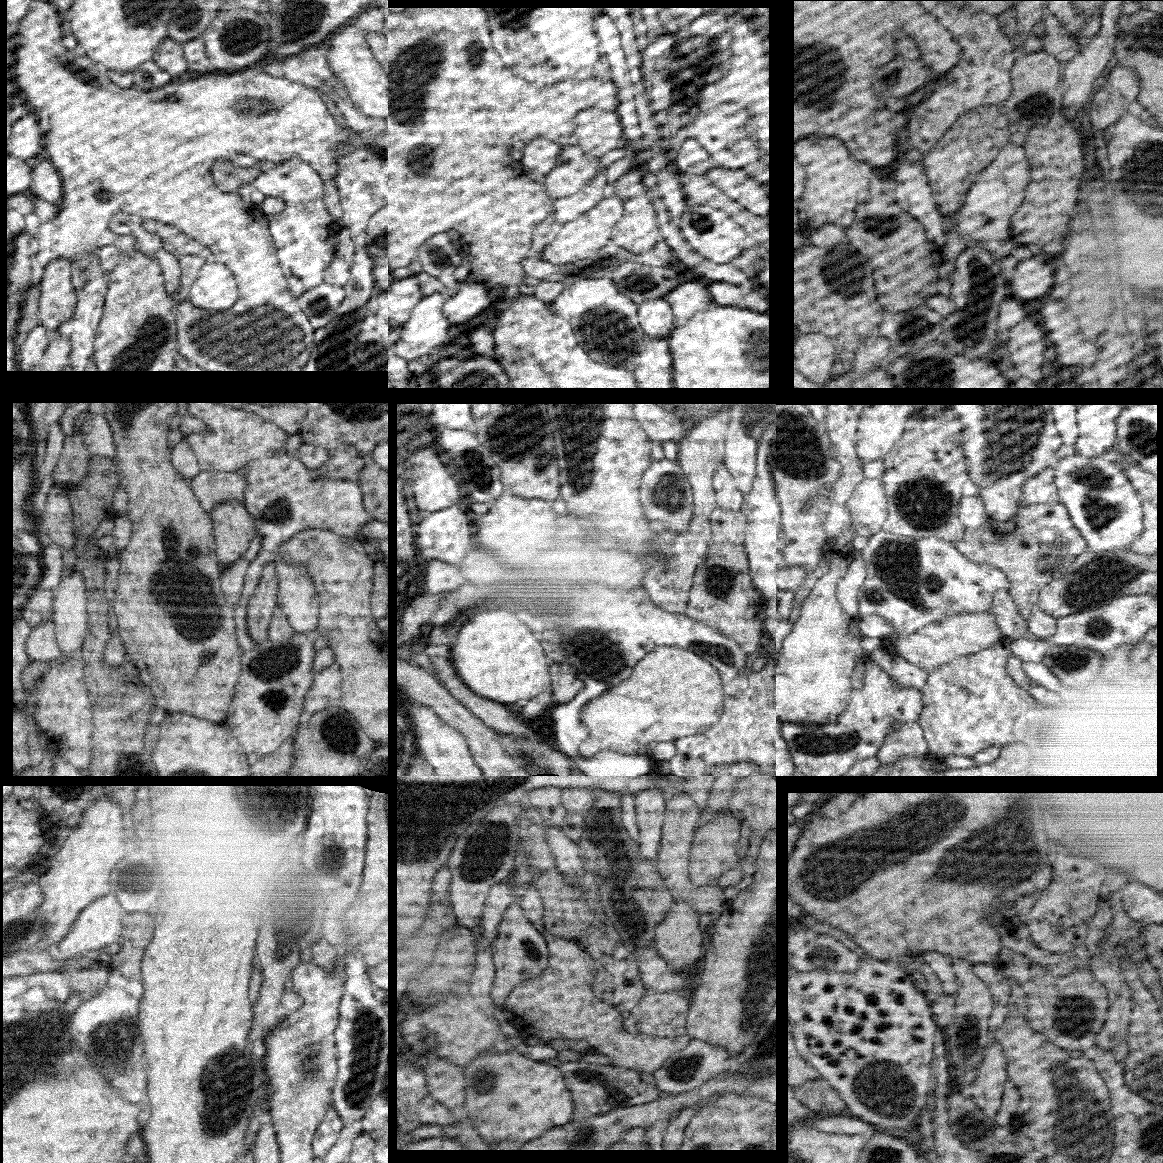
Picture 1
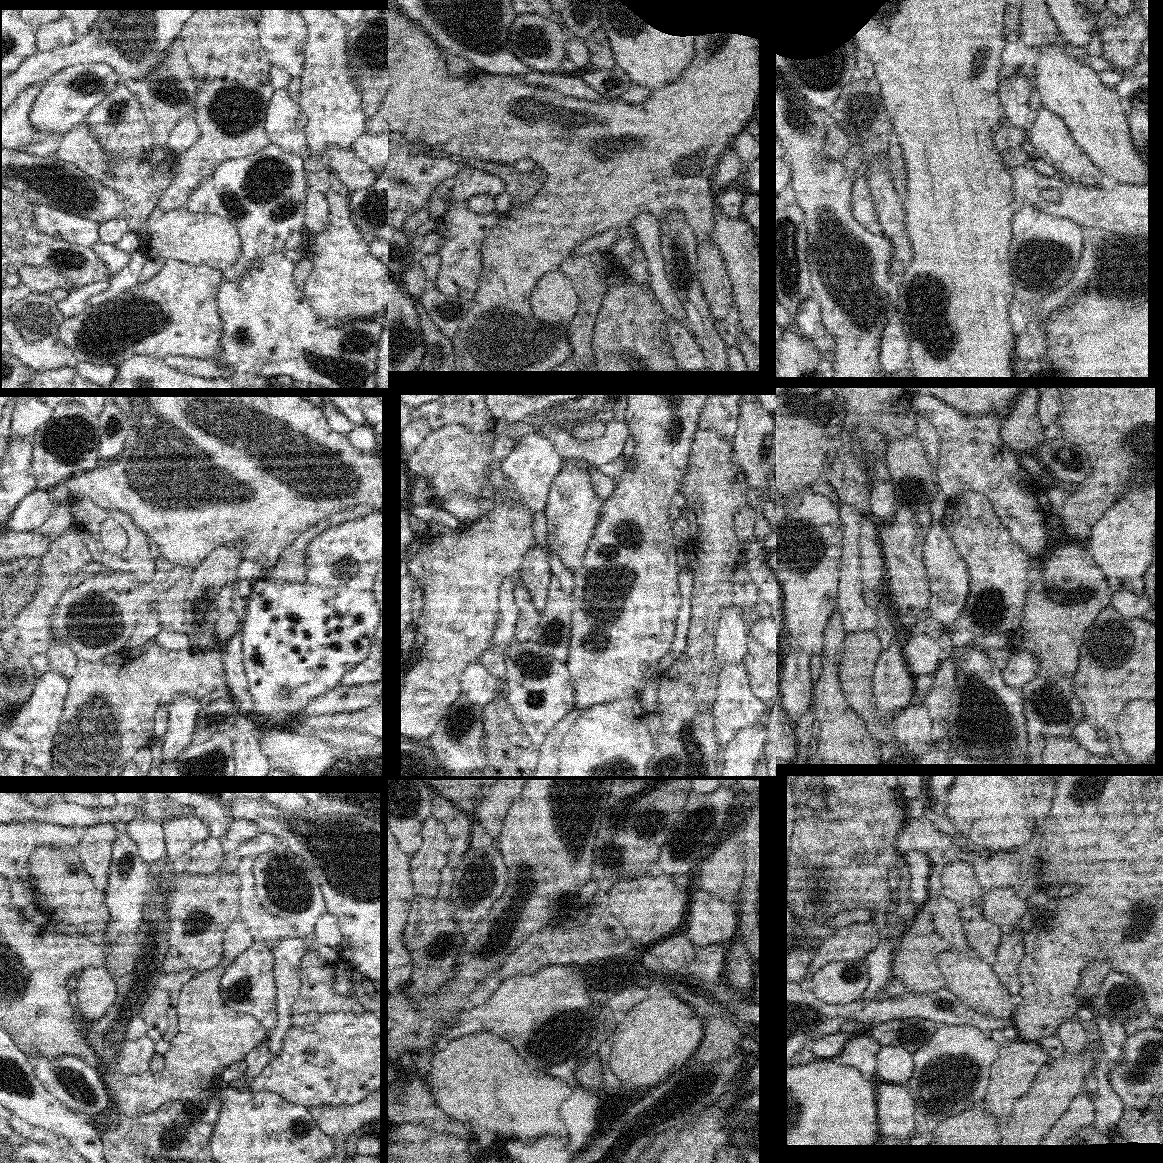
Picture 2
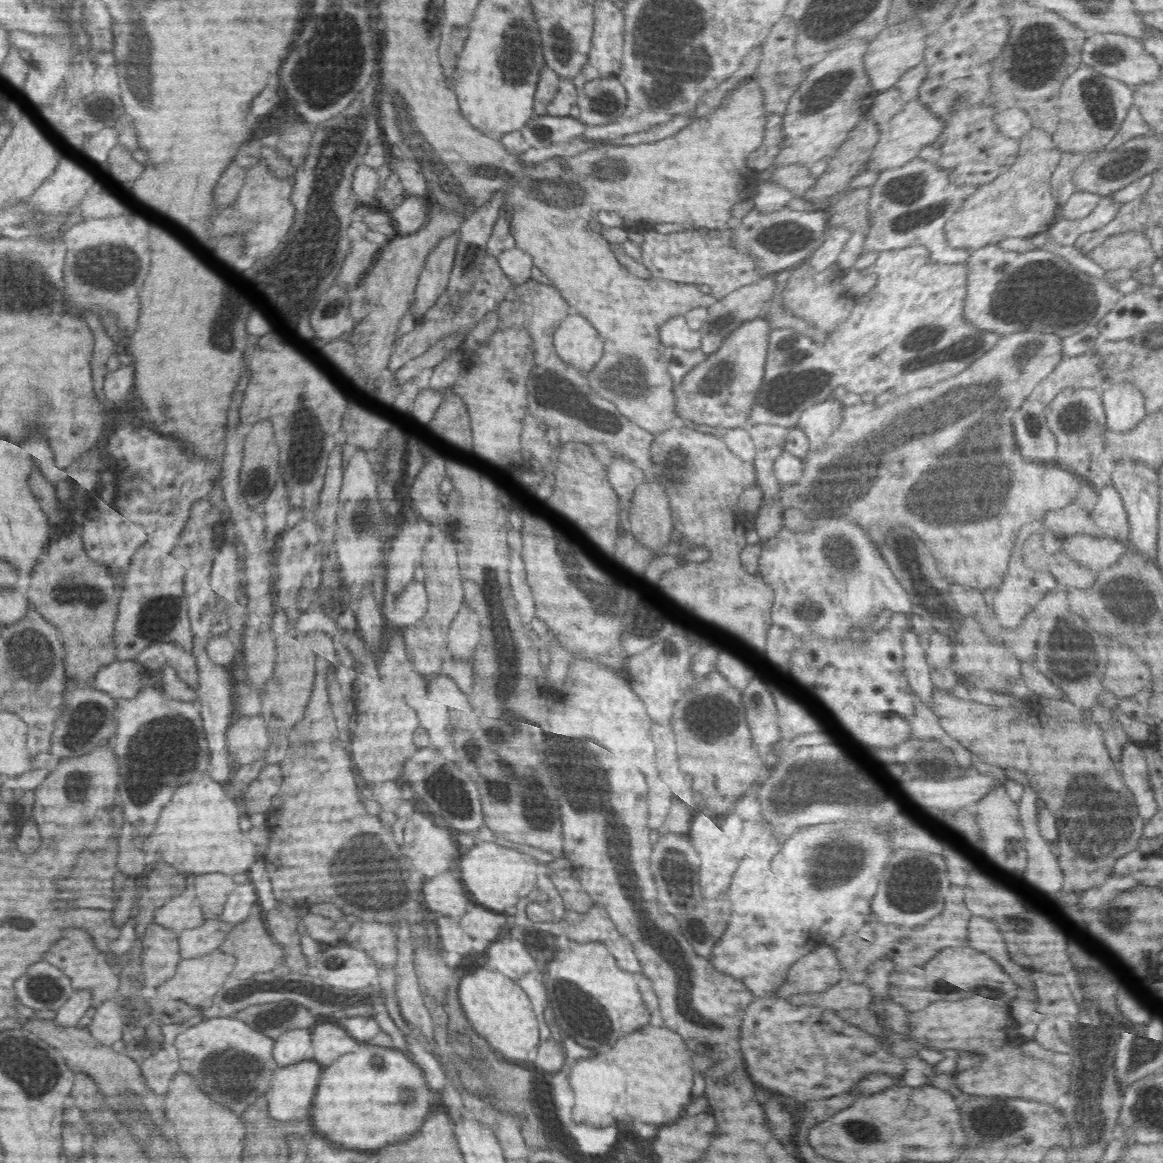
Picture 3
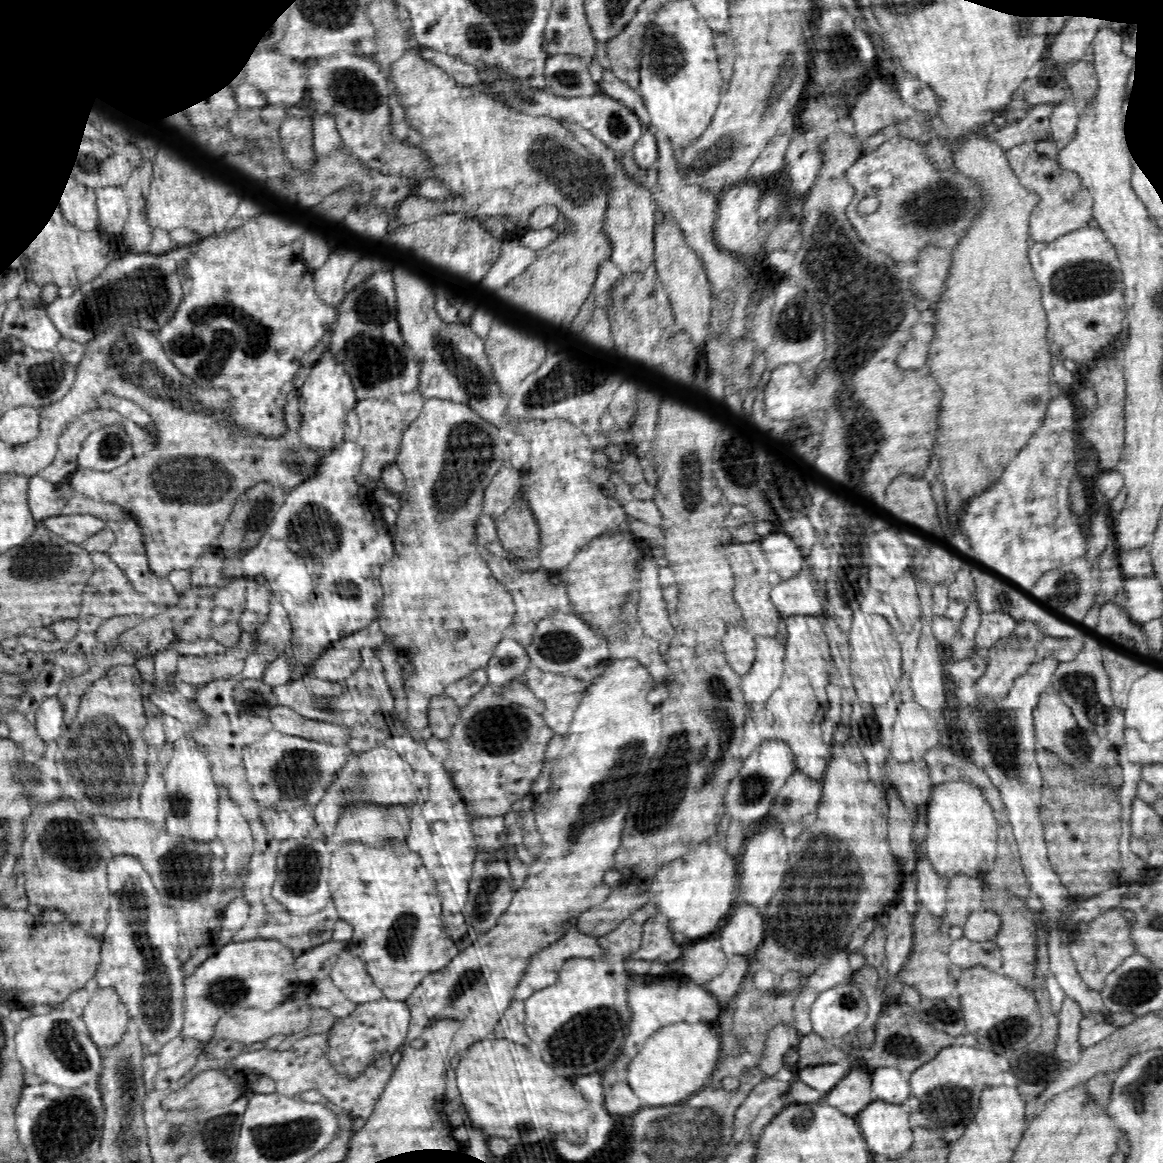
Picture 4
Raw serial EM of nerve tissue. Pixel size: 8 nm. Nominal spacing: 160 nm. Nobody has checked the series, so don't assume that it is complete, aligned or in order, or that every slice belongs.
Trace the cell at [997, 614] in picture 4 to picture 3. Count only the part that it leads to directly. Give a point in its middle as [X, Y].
[155, 657]

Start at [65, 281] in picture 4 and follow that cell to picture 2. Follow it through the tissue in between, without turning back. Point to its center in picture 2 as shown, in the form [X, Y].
[41, 279]

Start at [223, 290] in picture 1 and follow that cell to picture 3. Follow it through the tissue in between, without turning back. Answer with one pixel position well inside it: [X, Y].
[578, 344]

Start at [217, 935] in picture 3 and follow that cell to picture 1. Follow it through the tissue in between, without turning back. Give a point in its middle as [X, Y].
[574, 172]

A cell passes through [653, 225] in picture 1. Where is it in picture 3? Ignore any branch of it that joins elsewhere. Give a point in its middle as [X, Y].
[248, 942]

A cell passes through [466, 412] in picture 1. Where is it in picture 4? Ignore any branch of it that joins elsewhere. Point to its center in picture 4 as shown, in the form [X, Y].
[767, 672]

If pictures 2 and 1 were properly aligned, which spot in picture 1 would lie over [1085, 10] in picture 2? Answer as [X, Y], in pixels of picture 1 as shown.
[64, 807]

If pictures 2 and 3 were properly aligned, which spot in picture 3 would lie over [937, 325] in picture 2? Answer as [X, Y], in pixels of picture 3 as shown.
[225, 305]

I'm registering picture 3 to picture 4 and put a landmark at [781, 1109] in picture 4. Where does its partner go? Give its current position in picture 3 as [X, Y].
[408, 1057]

